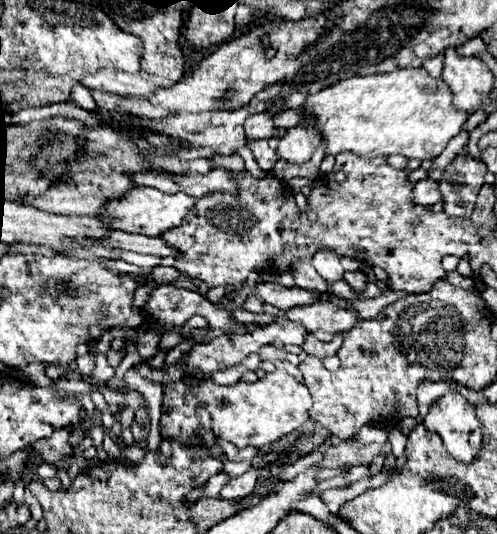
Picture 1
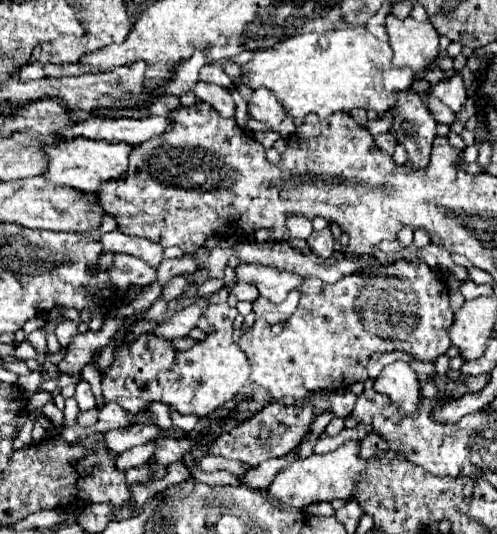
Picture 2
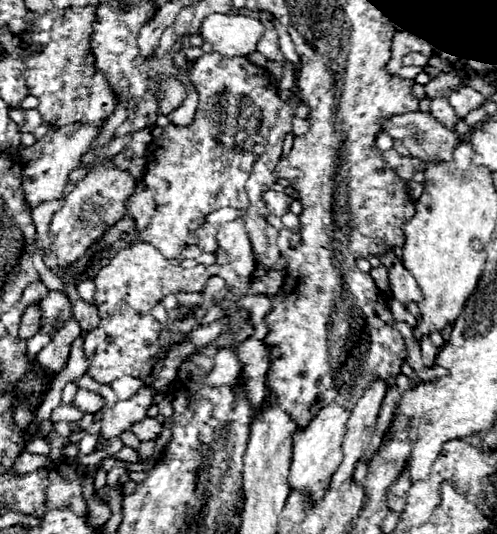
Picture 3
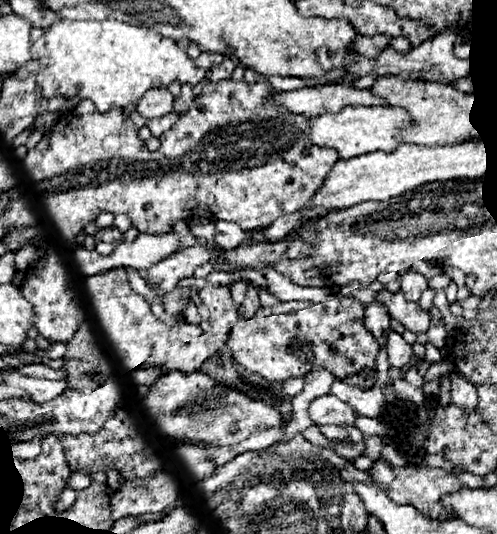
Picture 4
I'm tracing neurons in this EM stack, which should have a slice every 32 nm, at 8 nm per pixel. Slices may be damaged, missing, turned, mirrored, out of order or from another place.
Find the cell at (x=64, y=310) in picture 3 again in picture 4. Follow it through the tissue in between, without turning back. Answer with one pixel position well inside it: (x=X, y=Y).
(x=328, y=410)

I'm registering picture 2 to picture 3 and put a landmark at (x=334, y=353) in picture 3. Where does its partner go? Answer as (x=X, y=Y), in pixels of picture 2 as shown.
(x=169, y=180)

